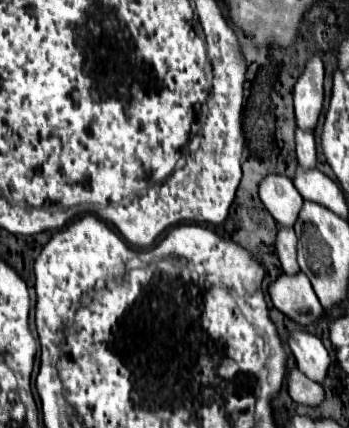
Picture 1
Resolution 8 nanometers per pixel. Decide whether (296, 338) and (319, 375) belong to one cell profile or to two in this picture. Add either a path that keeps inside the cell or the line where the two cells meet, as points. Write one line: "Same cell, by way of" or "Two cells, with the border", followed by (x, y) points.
Same cell, by way of (319, 357)

